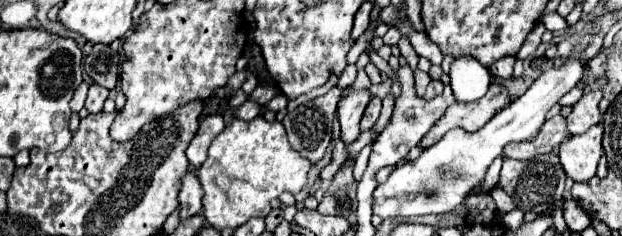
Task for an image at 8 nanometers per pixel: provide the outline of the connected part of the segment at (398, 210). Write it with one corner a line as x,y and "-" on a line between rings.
591,34
581,38
581,44
575,48
573,56
567,58
567,64
561,68
551,68
543,72
531,88
515,98
507,108
497,112
483,128
477,132
465,132
461,128
449,130
437,144
427,148
417,160
399,164
387,182
379,184
373,192
373,214
381,218
397,216
423,216
423,214
447,214
453,212
463,200
483,182
487,168
493,158
503,152
503,146
517,140
527,140
539,132
545,122
545,114
557,100
567,94
583,76
583,64
579,62
579,50
587,46

